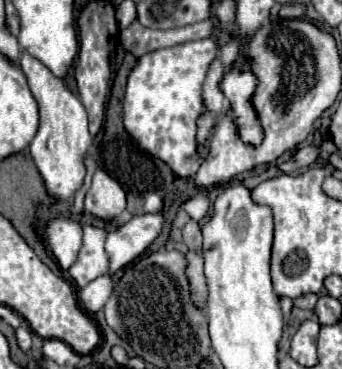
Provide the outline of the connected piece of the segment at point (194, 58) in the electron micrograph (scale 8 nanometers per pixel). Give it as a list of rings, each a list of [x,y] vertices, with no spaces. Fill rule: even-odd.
[[[214,39],[188,41],[182,45],[158,49],[138,59],[128,75],[124,95],[124,127],[128,135],[152,157],[168,163],[172,173],[180,179],[192,181],[200,167],[196,155],[196,119],[204,113],[204,79],[212,59],[216,59],[218,45]]]

